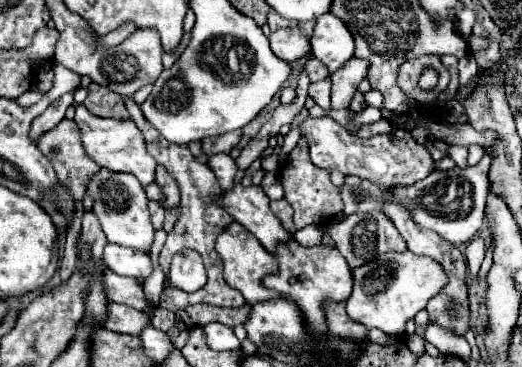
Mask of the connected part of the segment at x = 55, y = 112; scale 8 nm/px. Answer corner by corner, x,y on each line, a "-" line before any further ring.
64,94
62,98
58,98
56,102
52,102
38,118
34,118
34,122
30,126
30,140
36,142
44,132
48,132
54,126
58,126
58,122
64,118
66,108
70,104
72,104
72,94

